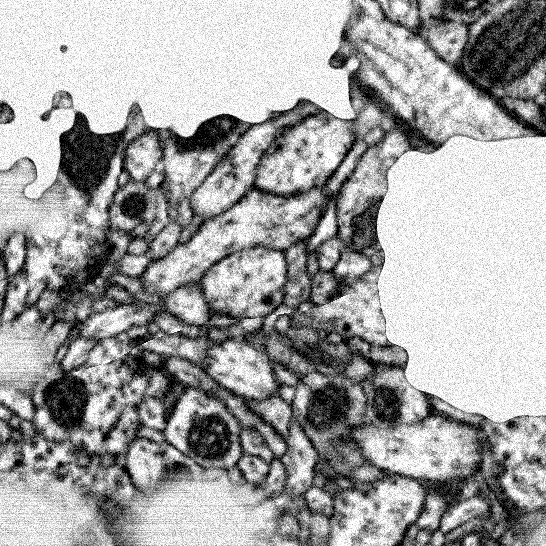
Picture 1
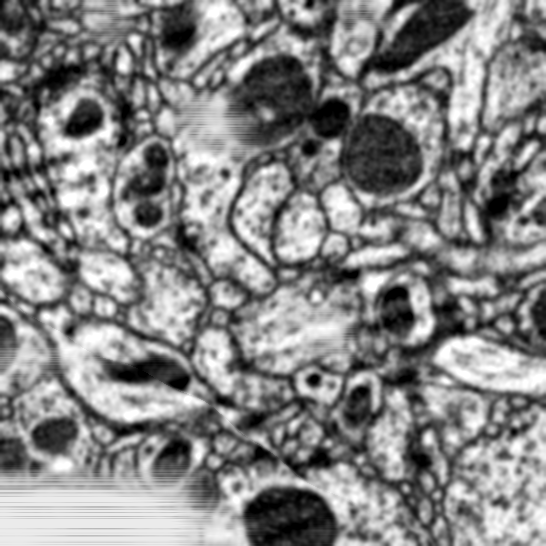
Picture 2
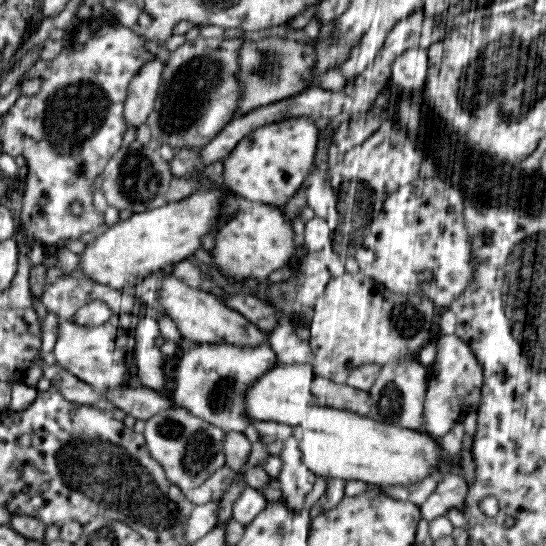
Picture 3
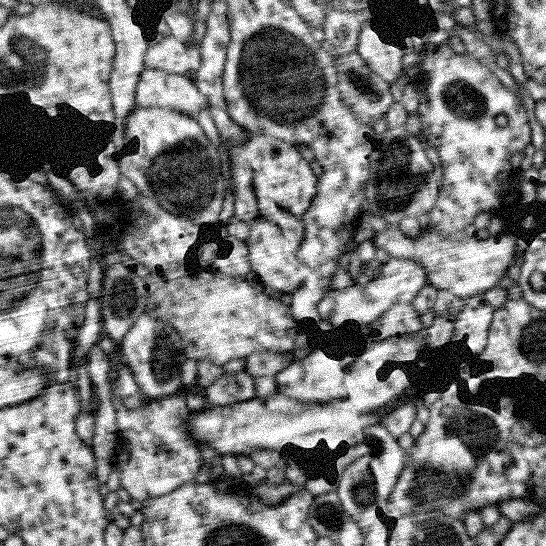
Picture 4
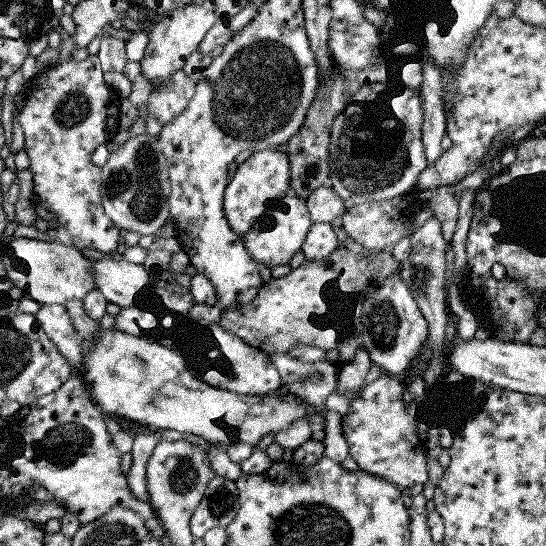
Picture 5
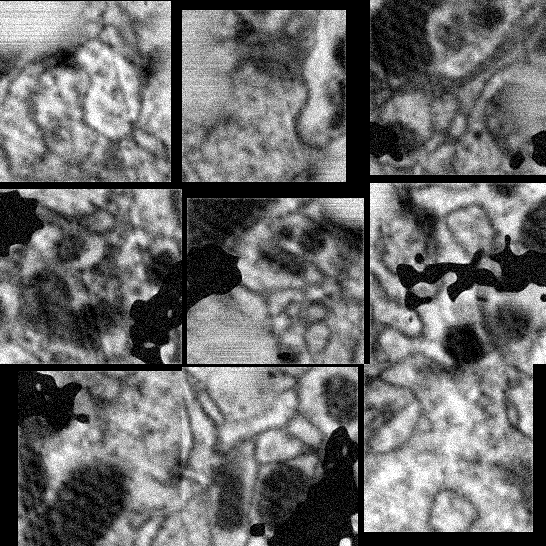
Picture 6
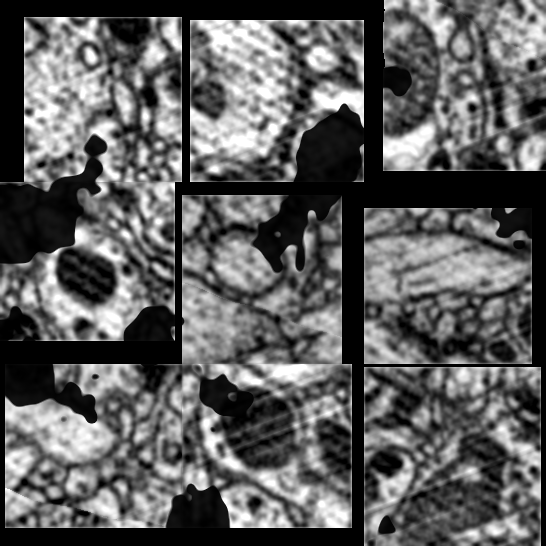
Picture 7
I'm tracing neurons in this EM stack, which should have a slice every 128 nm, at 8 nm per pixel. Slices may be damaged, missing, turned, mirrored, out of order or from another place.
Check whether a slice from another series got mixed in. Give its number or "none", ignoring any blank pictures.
6

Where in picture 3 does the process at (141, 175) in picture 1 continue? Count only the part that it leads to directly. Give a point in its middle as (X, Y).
(141, 90)

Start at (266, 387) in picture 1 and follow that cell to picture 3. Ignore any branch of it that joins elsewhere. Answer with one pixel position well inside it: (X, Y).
(199, 316)

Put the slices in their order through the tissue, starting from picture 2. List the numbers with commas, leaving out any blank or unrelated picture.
2, 5, 4, 7, 3, 1

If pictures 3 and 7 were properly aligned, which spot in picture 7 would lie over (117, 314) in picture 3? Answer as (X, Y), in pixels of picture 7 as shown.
(58, 493)

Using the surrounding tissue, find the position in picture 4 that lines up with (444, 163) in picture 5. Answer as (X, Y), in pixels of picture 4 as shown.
(107, 176)

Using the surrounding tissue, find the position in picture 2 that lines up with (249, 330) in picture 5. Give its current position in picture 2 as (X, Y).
(263, 338)

